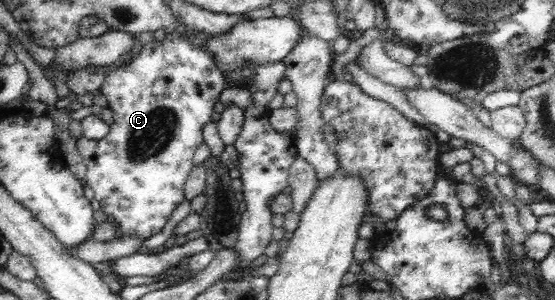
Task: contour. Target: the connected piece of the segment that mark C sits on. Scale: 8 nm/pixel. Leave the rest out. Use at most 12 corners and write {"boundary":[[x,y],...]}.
{"boundary":[[177,33],[111,68],[105,138],[77,139],[90,197],[125,236],[183,202],[231,88]]}

